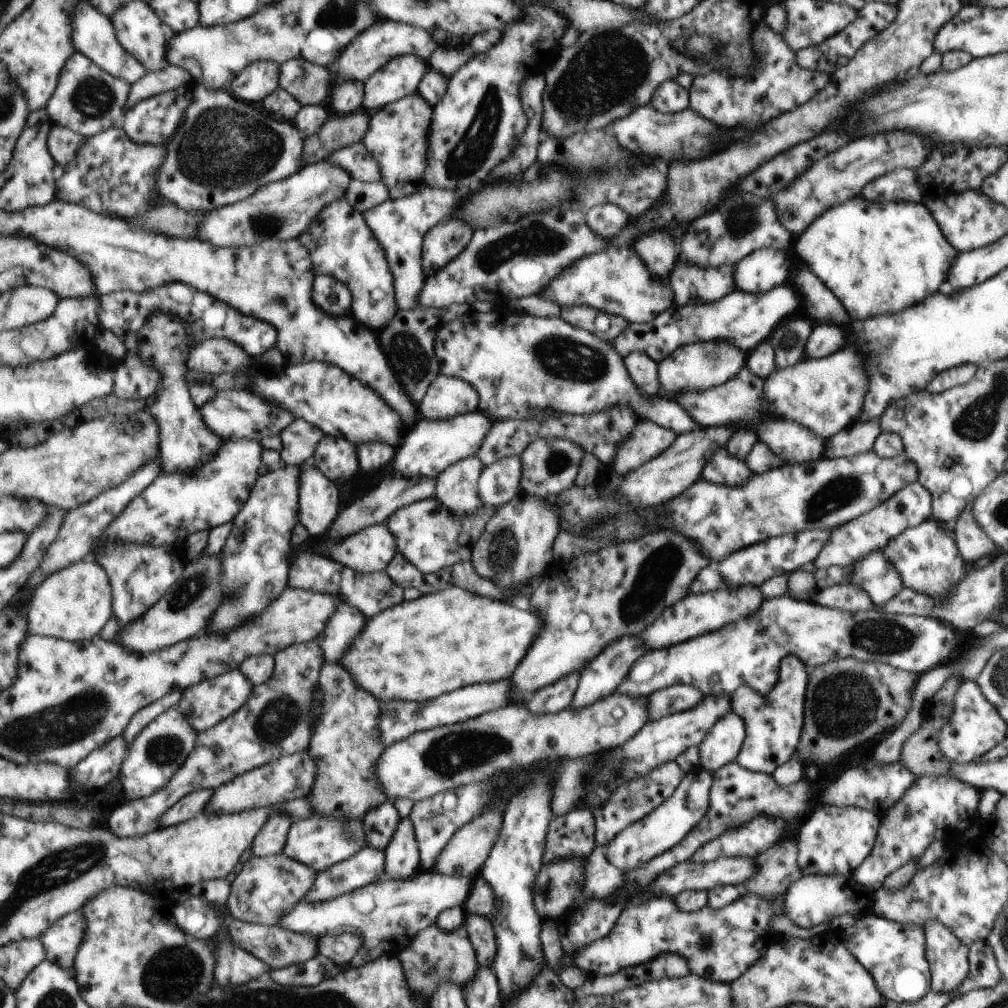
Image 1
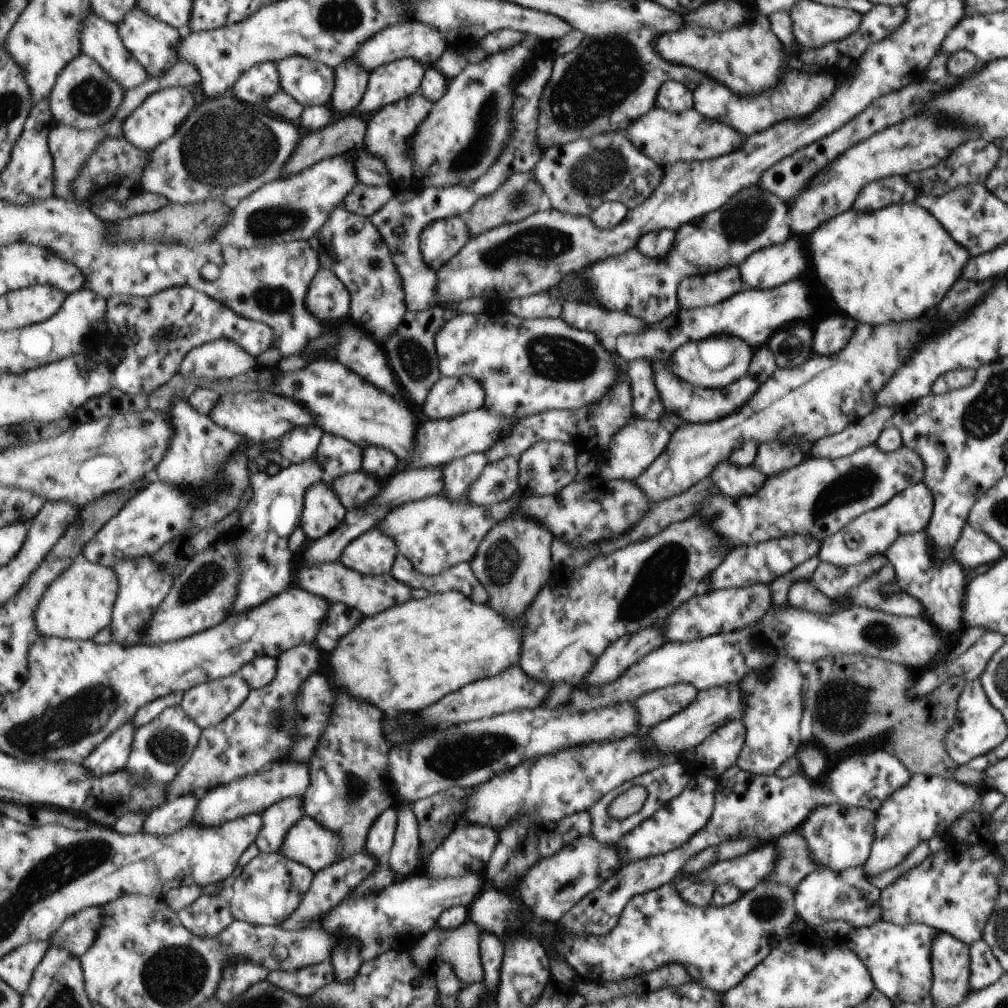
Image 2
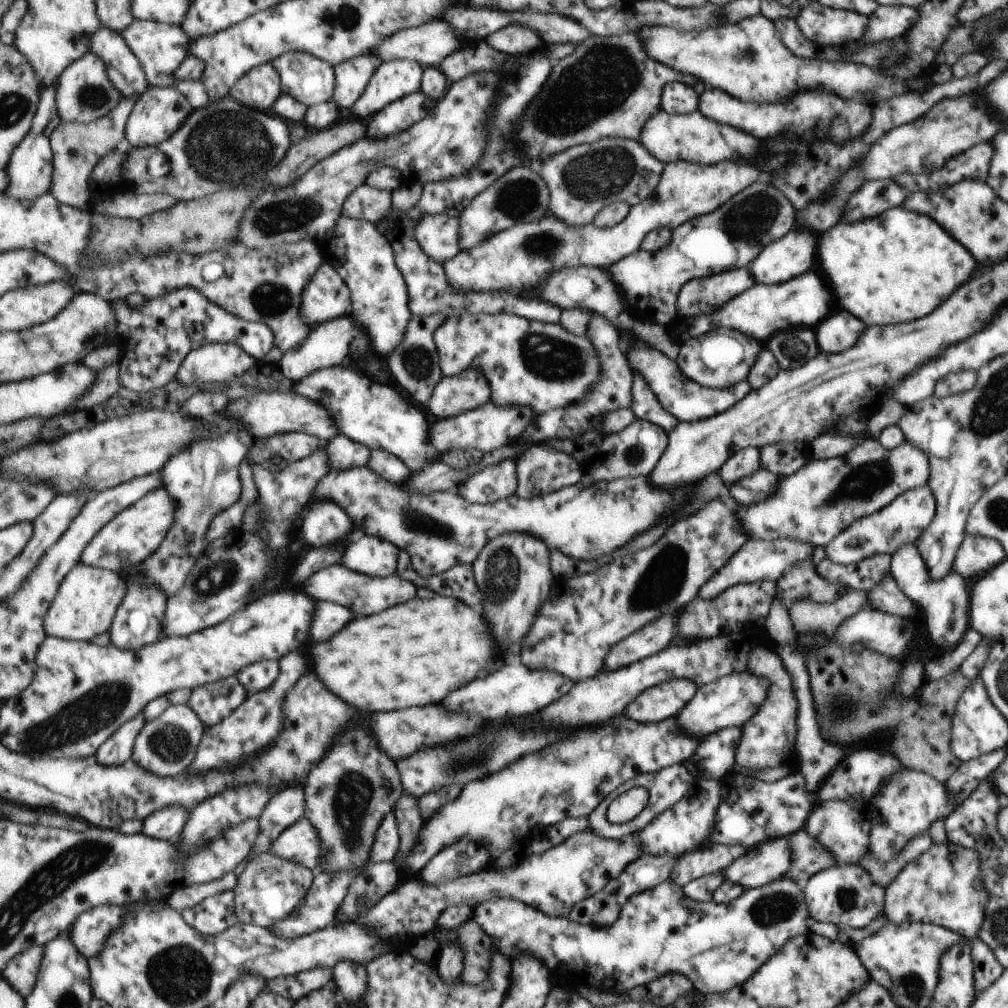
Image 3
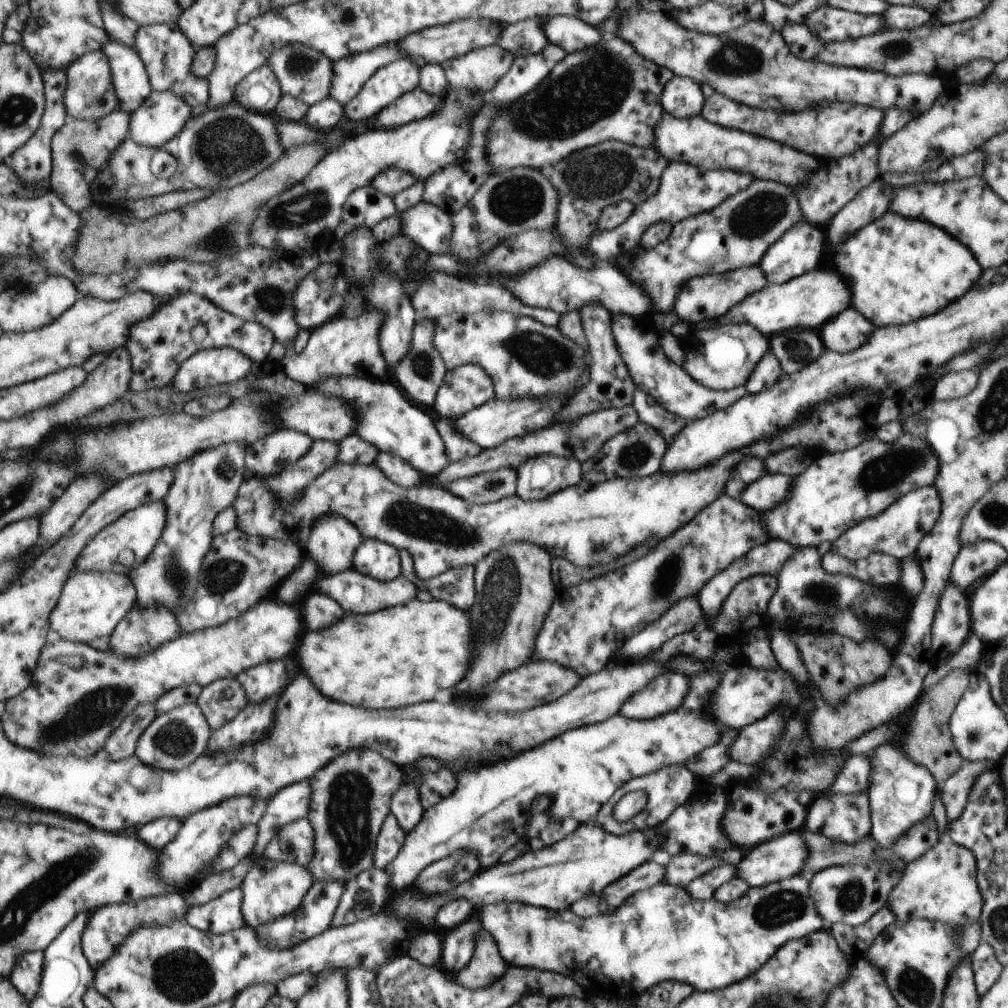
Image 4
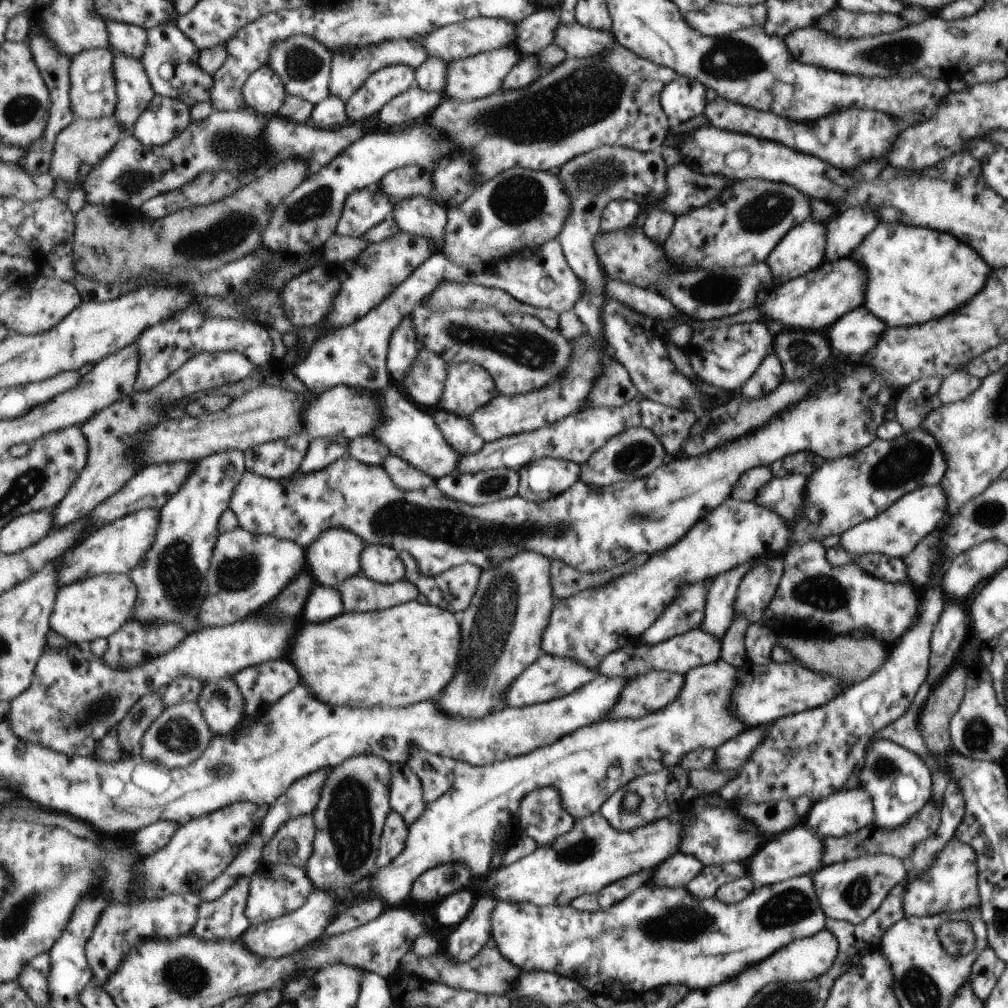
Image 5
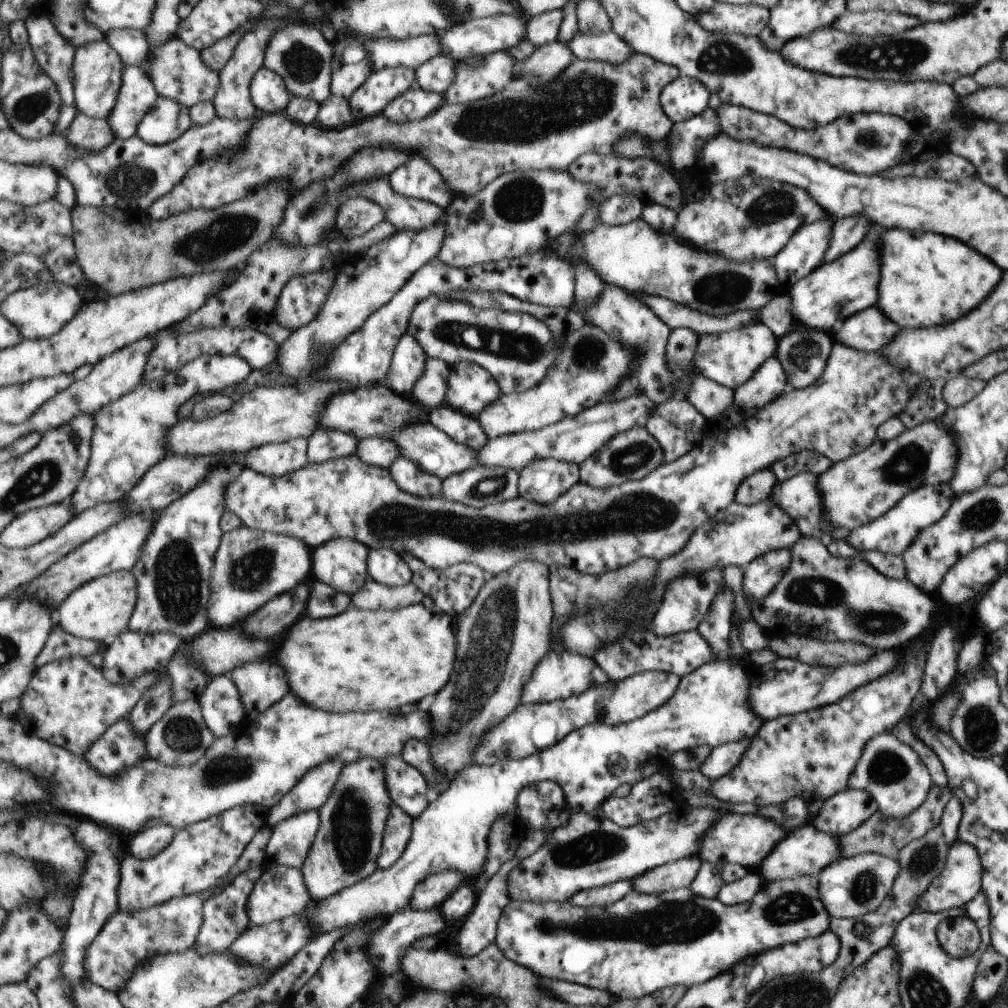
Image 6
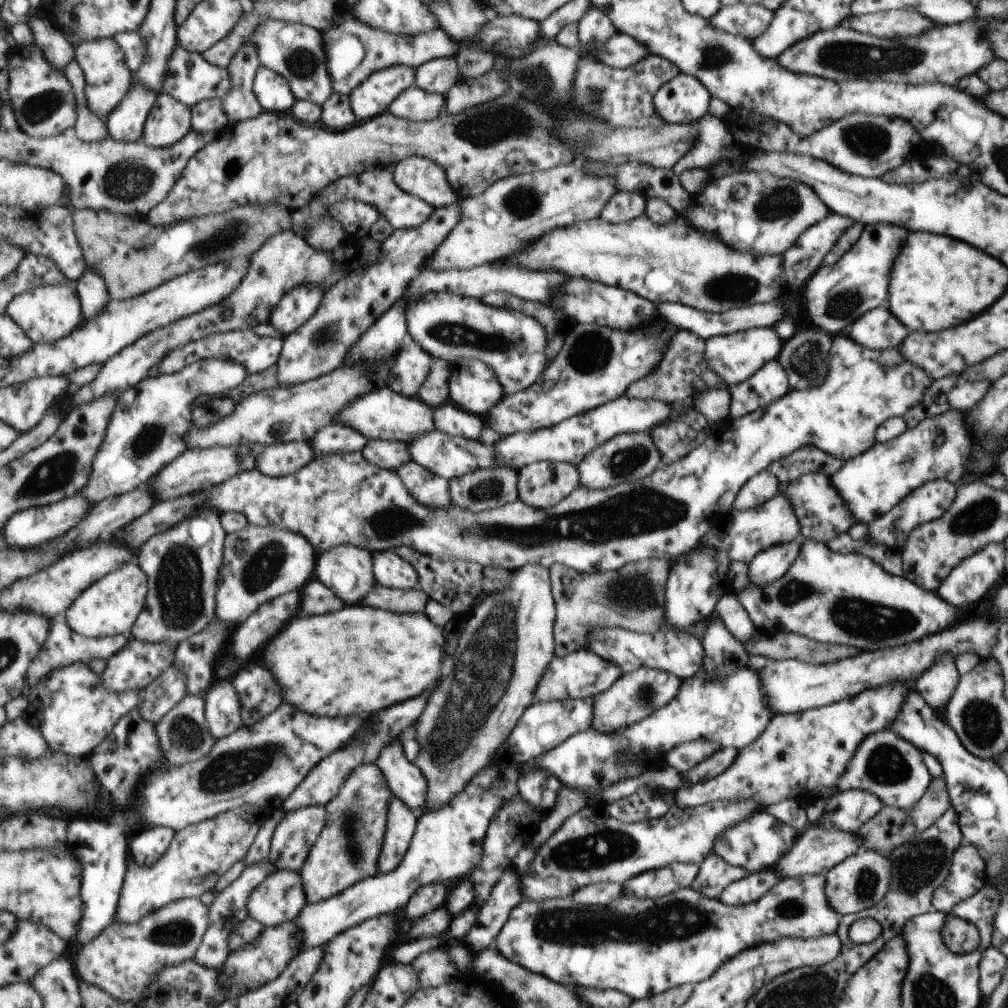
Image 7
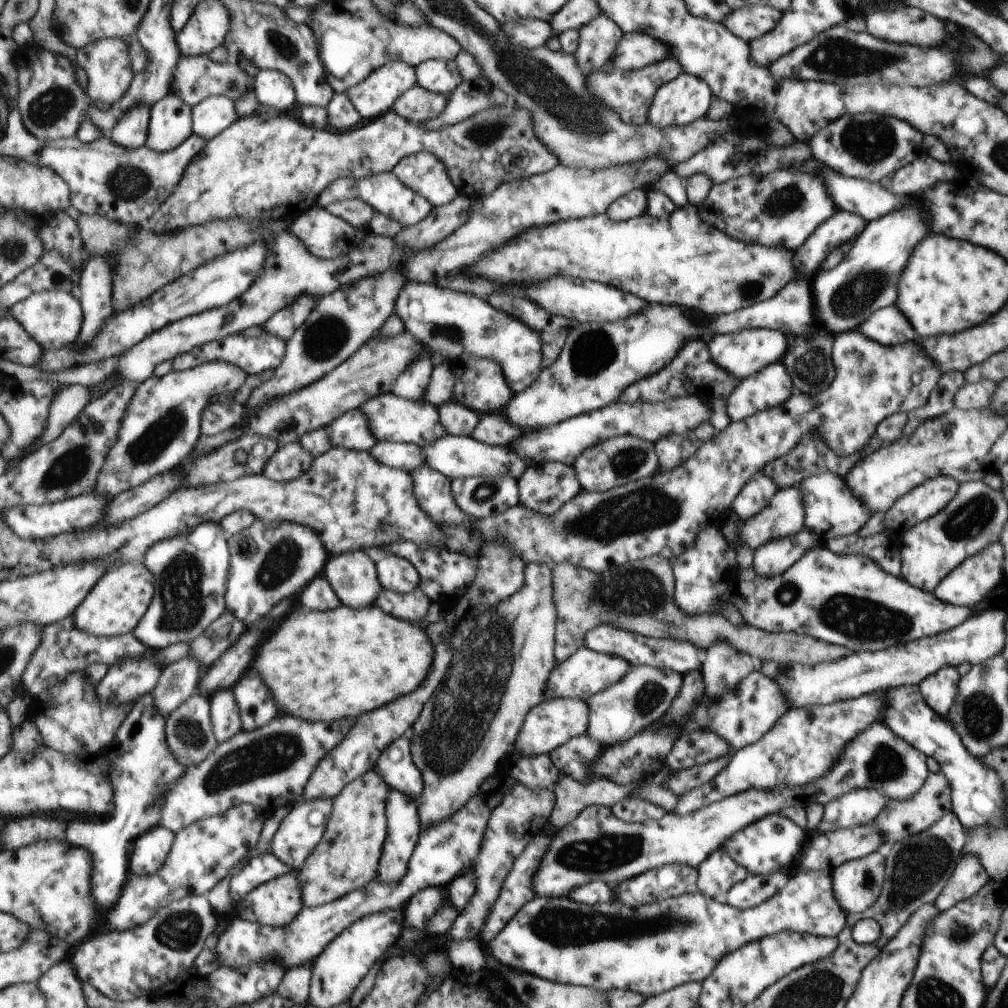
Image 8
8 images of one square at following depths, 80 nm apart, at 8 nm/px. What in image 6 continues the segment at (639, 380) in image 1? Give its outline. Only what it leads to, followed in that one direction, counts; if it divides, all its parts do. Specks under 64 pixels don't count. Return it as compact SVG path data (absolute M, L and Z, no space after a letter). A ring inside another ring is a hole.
M673 396L665 404L653 406L643 427L663 450L663 461L672 462L705 438L707 421L685 397Z

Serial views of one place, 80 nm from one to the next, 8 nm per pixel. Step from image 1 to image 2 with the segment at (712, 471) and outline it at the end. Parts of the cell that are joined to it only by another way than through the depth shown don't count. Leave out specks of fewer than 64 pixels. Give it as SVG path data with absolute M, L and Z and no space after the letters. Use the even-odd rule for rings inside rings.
M721 462L713 470L711 480L715 480L717 488L723 490L723 494L731 494L733 498L737 498L751 496L751 492L757 492L757 488L763 486L767 476L755 468L735 468L727 462Z

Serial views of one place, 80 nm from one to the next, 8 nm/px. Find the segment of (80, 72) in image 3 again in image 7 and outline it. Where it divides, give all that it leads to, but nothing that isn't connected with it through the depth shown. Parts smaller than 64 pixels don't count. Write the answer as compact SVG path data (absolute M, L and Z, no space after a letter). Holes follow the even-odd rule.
M113 37L98 40L87 40L76 46L76 62L80 66L85 80L84 95L89 110L95 116L107 120L111 112L119 106L131 90L135 72L127 66L123 48Z

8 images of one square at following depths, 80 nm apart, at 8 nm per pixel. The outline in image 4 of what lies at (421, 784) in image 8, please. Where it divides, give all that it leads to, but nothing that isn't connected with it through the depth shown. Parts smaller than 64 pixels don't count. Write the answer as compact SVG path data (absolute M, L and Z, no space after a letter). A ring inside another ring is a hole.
M403 773L403 786L394 796L391 802L392 814L398 819L406 834L411 834L421 824L426 815L422 804L421 785L409 780L409 776Z

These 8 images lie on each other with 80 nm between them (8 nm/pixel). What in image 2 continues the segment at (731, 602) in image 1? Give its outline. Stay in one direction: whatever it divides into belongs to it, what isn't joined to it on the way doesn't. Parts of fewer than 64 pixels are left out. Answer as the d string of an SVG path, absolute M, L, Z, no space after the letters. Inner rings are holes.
M751 584L741 588L729 588L729 590L715 590L709 594L701 594L691 598L691 602L685 602L679 606L679 610L673 610L667 620L667 628L663 628L669 642L685 642L685 640L697 640L711 634L725 634L731 630L747 628L761 619L761 616L771 606L769 588L767 584Z

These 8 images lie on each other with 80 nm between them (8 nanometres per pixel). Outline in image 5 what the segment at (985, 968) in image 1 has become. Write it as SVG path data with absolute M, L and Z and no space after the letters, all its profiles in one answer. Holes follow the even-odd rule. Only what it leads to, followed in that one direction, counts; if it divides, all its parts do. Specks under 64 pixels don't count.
M988 946L979 954L971 968L969 982L973 984L974 995L981 1002L984 1002L993 990L1005 965Z

